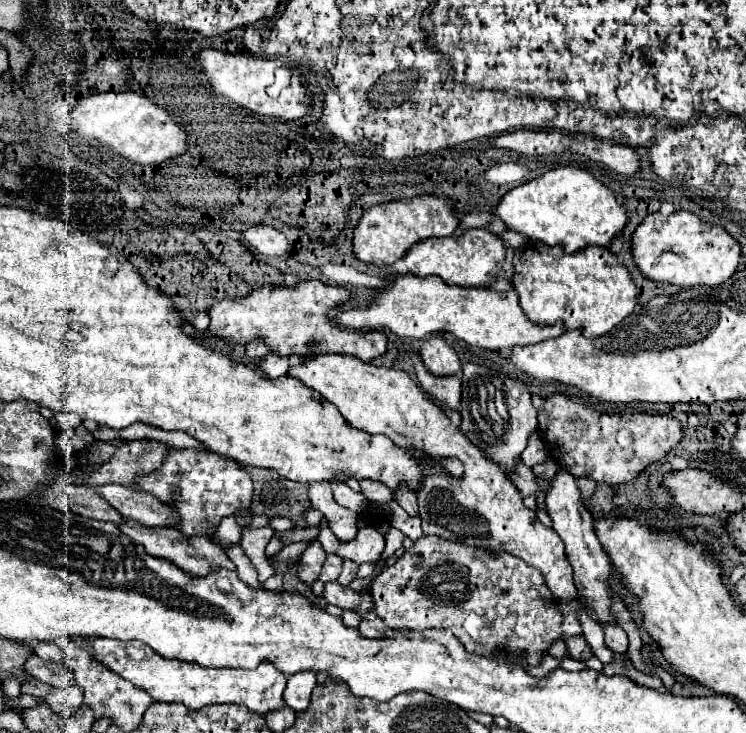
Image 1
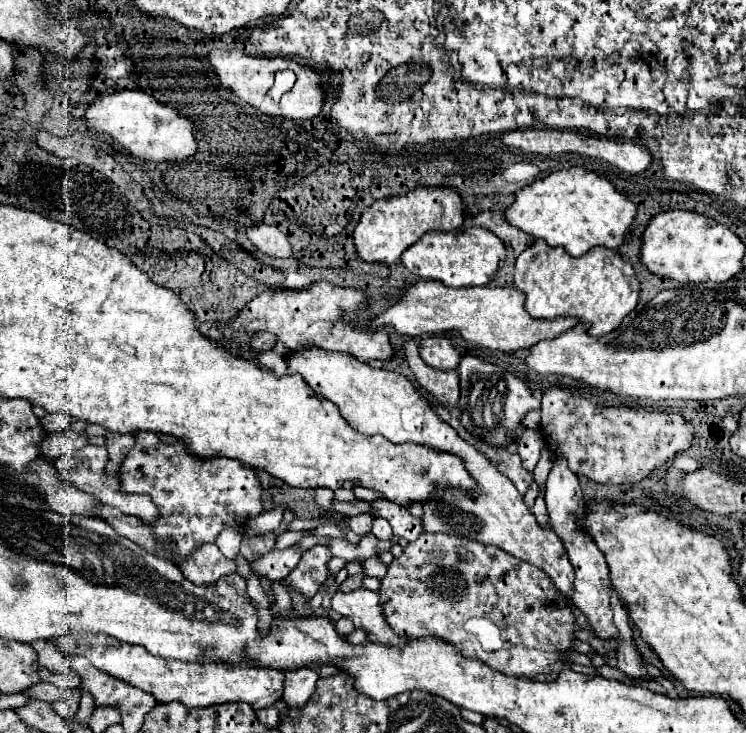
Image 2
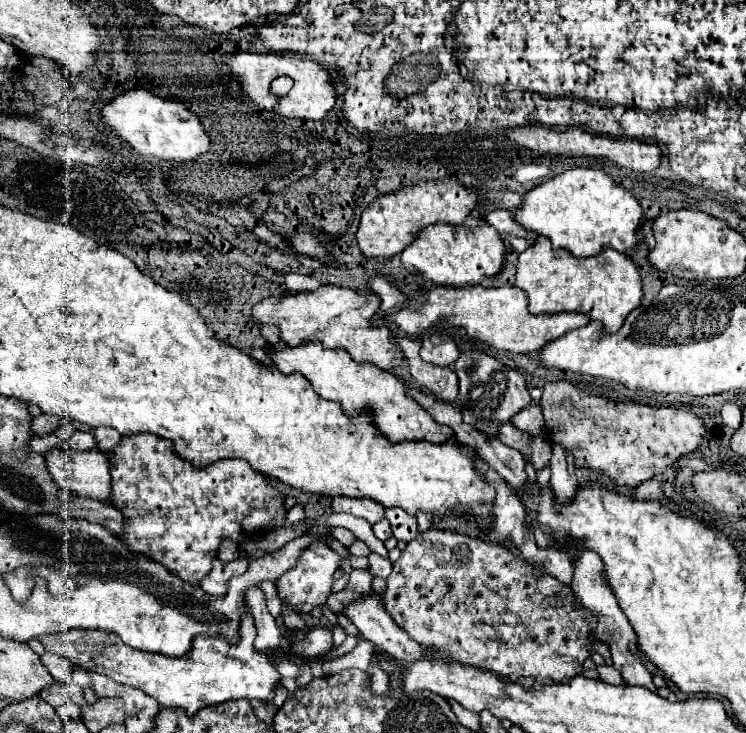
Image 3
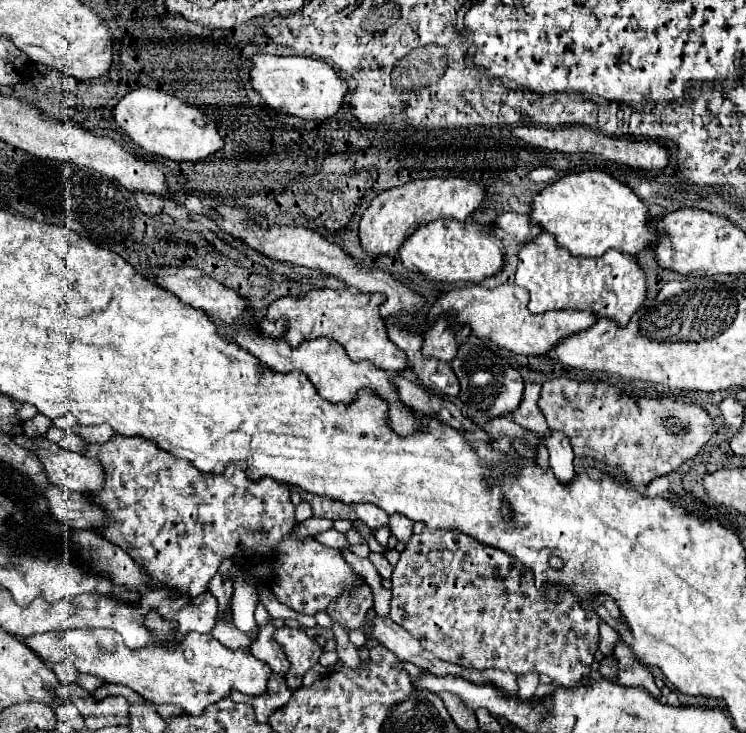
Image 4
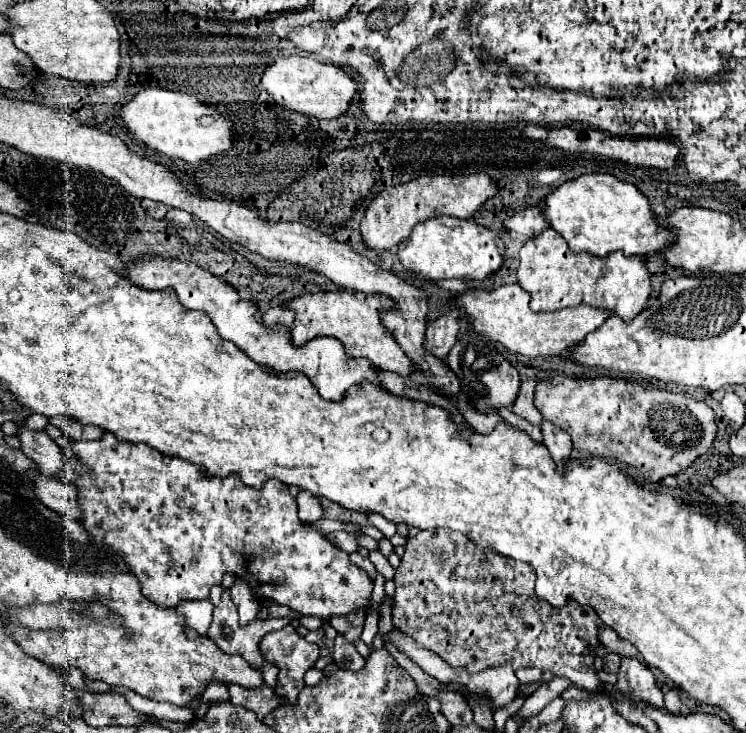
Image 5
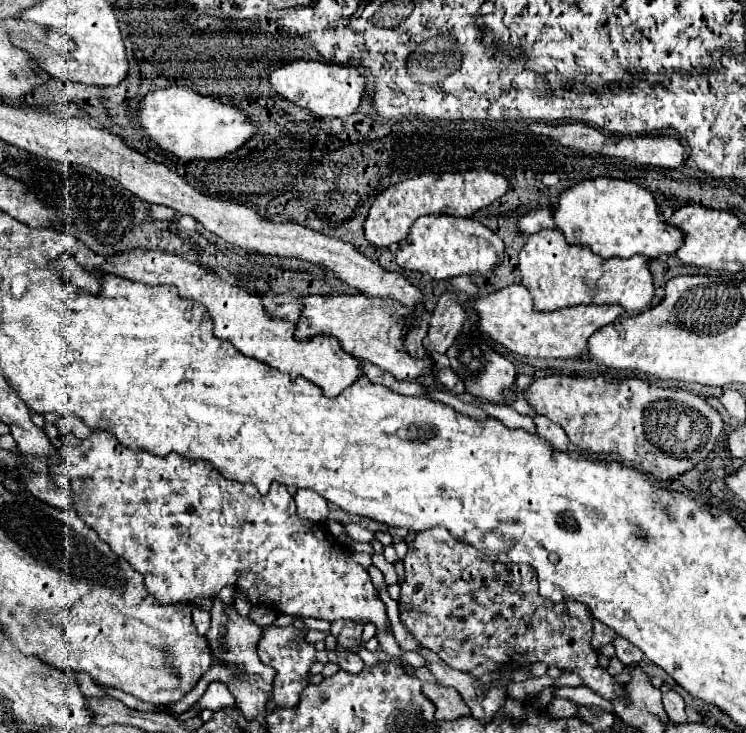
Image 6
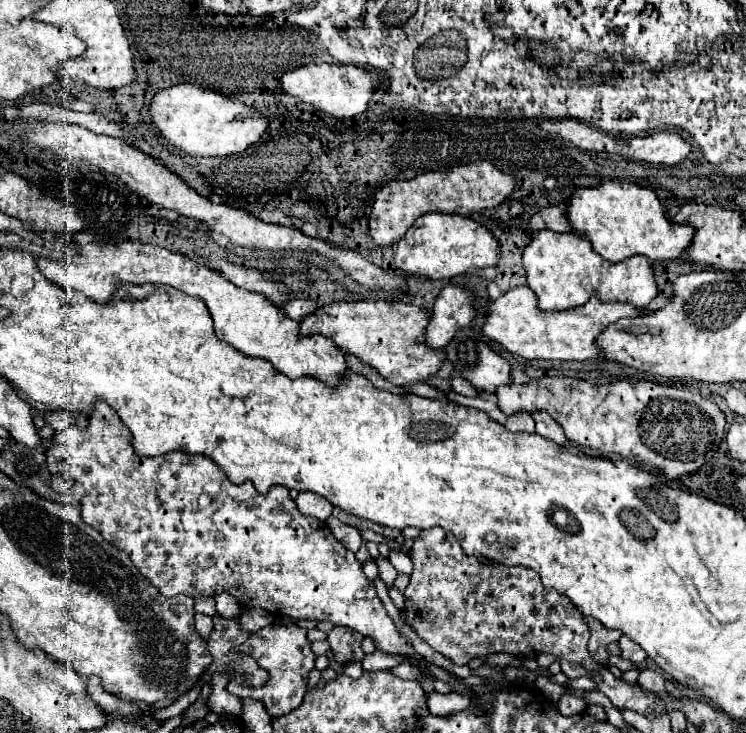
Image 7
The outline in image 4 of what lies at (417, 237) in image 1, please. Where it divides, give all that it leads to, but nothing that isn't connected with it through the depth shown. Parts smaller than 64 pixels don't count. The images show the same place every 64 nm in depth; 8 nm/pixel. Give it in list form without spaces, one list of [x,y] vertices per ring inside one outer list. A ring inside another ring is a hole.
[[[464,178],[412,180],[404,186],[390,188],[378,194],[364,210],[358,232],[360,246],[366,254],[396,254],[420,224],[428,224],[438,218],[454,218],[464,222],[480,206],[482,198],[482,184],[468,182]]]

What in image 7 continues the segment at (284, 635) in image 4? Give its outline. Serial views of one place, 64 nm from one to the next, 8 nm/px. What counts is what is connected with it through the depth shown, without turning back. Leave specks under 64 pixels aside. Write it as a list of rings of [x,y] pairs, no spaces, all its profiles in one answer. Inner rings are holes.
[[[270,624],[262,630],[258,630],[244,646],[244,652],[248,652],[250,656],[256,658],[256,662],[266,668],[270,672],[270,680],[266,686],[262,686],[260,690],[250,690],[246,686],[242,686],[240,678],[234,678],[228,682],[228,692],[240,696],[240,698],[256,698],[262,700],[268,714],[270,716],[280,716],[280,714],[288,714],[290,710],[298,708],[302,704],[306,686],[308,686],[308,672],[314,668],[314,652],[310,648],[310,642],[306,640],[306,630],[290,624],[290,626],[282,626],[282,624]]]

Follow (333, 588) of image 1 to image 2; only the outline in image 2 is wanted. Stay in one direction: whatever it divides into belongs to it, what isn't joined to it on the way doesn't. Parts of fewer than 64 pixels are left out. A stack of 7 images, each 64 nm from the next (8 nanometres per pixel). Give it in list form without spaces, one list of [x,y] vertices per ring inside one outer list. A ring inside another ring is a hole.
[[[340,588],[332,594],[332,608],[348,616],[356,628],[362,628],[368,632],[368,638],[380,644],[392,644],[392,646],[404,646],[404,638],[396,636],[390,626],[386,624],[384,616],[380,614],[380,604],[378,604],[378,594],[358,588],[354,592],[342,592]]]

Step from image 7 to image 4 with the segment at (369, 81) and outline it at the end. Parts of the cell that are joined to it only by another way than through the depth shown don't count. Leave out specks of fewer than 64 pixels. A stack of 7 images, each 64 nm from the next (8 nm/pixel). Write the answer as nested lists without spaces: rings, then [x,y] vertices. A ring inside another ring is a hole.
[[[256,54],[250,58],[250,86],[264,98],[268,108],[276,112],[284,112],[290,116],[298,116],[304,120],[324,120],[338,112],[340,104],[346,96],[346,84],[336,76],[334,68],[322,60],[304,56],[272,56],[272,54]]]

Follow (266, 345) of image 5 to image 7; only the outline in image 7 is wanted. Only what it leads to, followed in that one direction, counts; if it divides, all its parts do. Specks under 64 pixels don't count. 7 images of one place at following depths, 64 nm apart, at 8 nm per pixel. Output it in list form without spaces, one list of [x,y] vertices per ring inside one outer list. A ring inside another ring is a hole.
[[[122,242],[118,246],[86,244],[82,246],[80,256],[64,260],[38,258],[38,266],[48,280],[60,284],[66,290],[82,292],[96,302],[108,302],[120,282],[130,282],[130,284],[150,282],[150,284],[174,286],[188,296],[204,300],[214,320],[214,332],[220,340],[232,344],[238,352],[246,356],[256,356],[272,362],[272,366],[284,372],[288,378],[310,376],[324,382],[330,388],[336,388],[350,372],[346,354],[334,344],[332,338],[326,338],[322,334],[300,338],[298,336],[300,324],[288,318],[278,306],[274,306],[262,294],[238,288],[216,270],[210,270],[208,266],[194,262],[186,256],[180,256],[176,252],[170,252],[166,248],[142,242]]]

